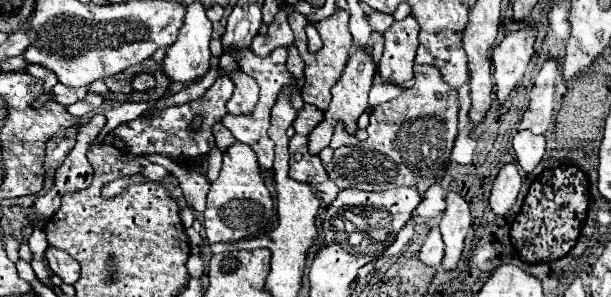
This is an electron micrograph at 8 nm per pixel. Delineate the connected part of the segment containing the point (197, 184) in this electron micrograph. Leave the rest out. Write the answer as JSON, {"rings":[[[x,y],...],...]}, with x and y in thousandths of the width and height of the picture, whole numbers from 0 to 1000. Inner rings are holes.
{"rings":[[[237,522],[237,532],[244,535],[249,549],[270,562],[270,569],[277,569],[277,582],[283,582],[290,596],[303,677],[319,710],[326,710],[326,717],[336,710],[336,670],[339,670],[345,616],[342,616],[342,603],[332,582],[306,569],[296,549],[286,549],[286,542],[280,542],[280,535],[265,522]]]}

